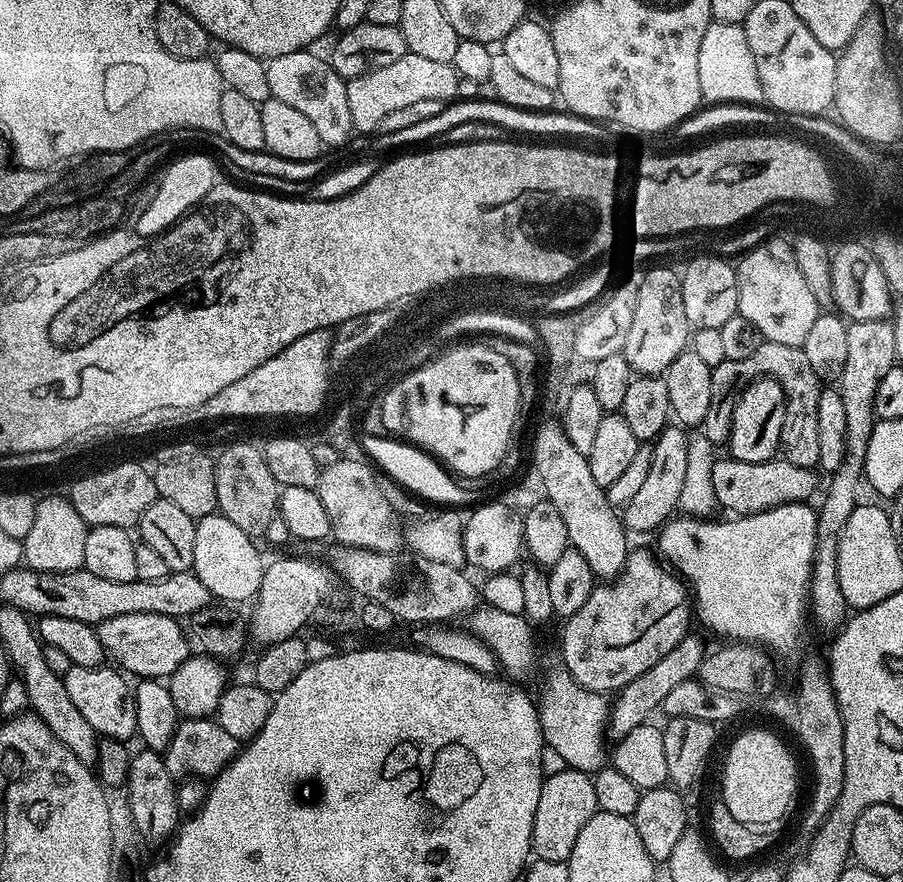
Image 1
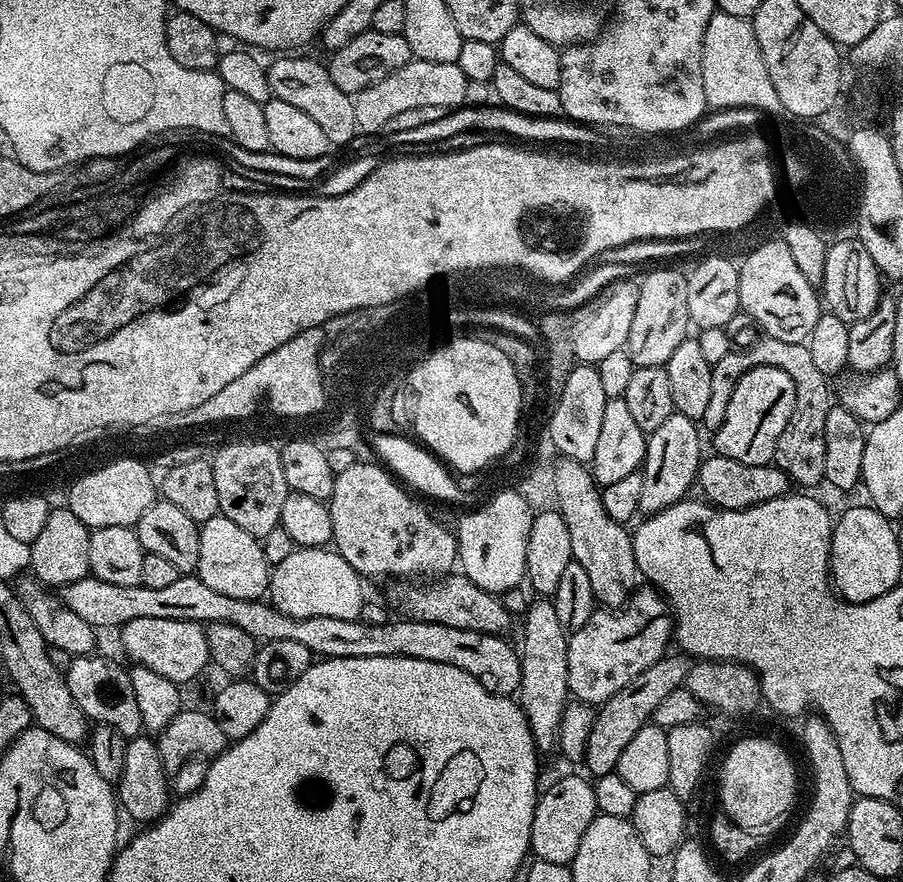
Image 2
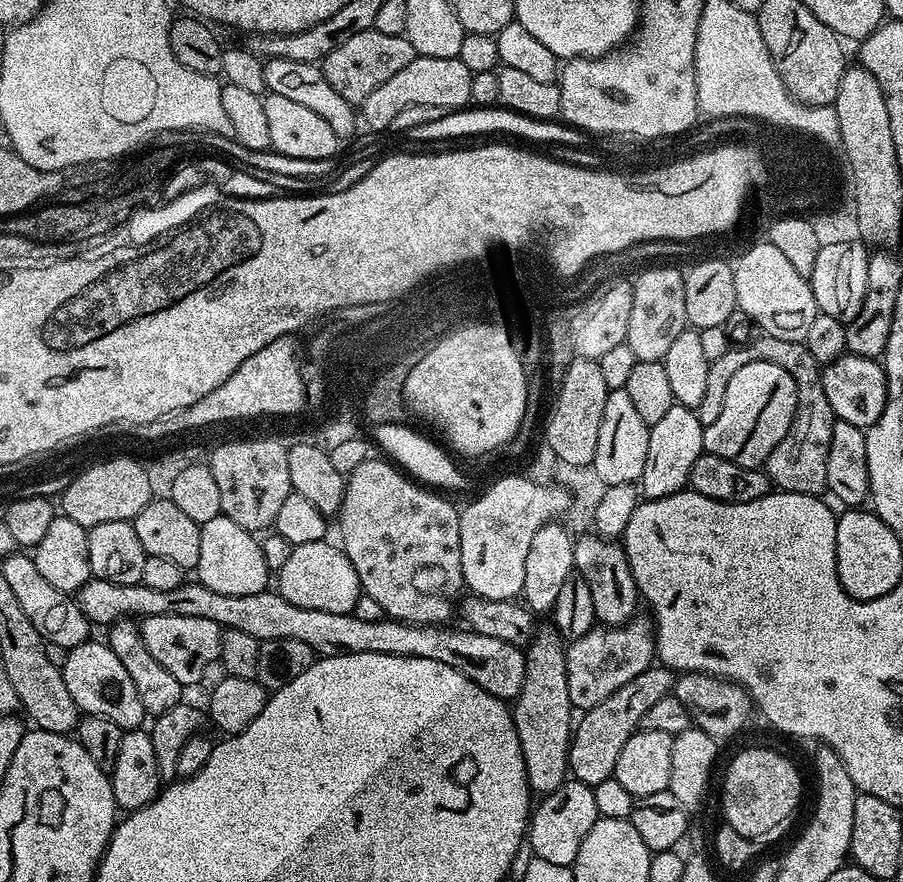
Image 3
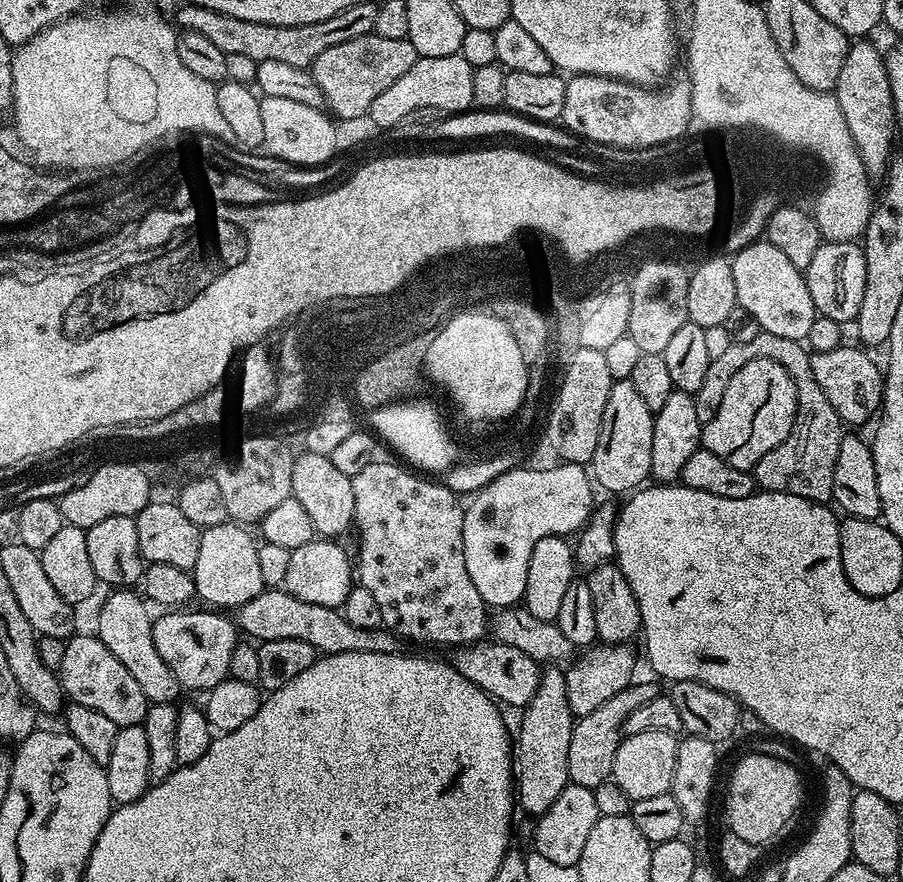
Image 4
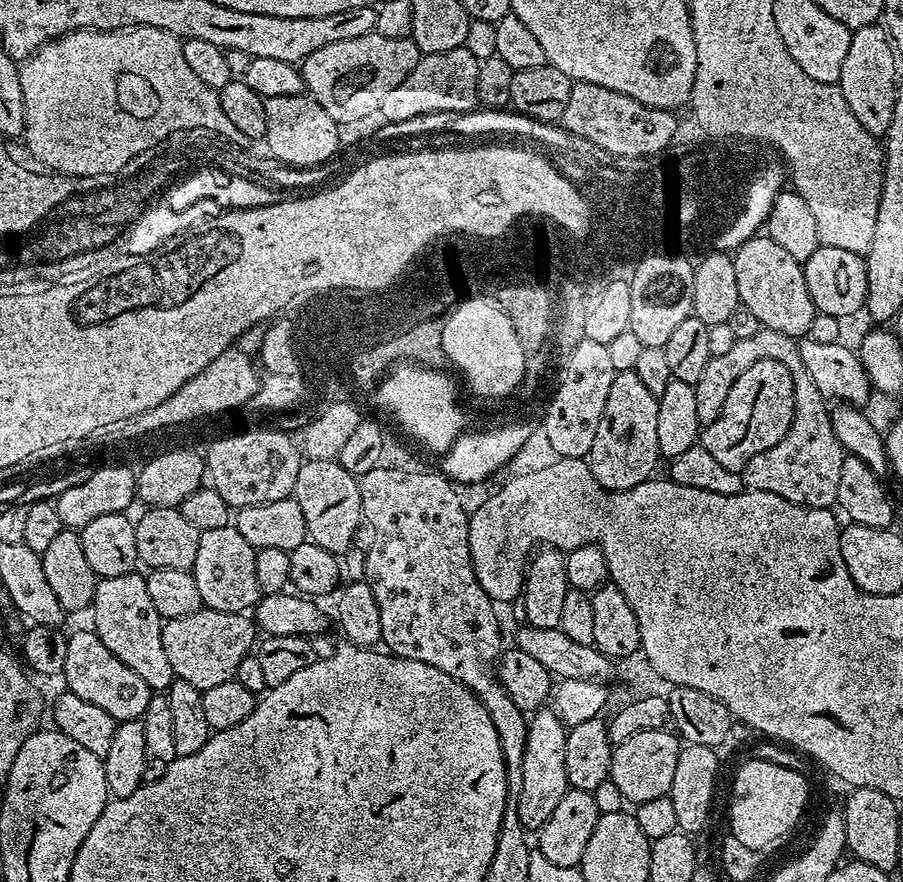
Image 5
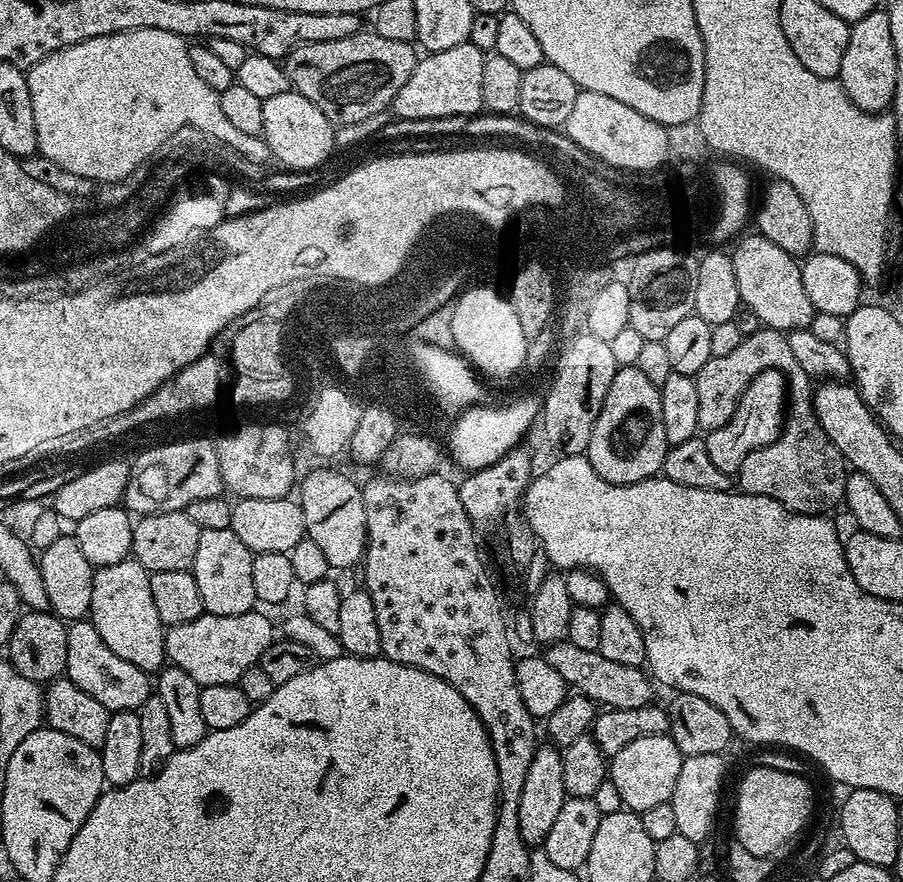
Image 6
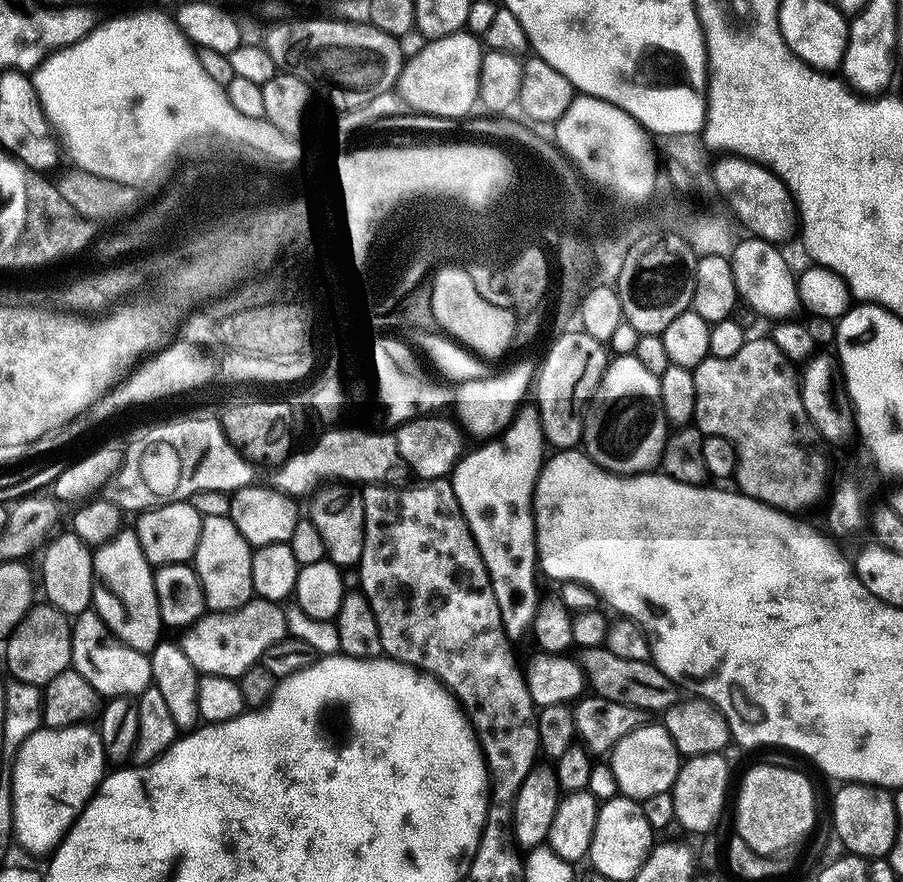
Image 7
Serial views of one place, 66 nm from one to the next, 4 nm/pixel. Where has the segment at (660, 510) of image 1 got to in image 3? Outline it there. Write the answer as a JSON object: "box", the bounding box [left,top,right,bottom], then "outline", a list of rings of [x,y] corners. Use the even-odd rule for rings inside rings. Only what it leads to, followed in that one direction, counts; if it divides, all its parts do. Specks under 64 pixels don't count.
{"box":[638,402,704,500],"outline":[[[673,402],[665,416],[654,422],[648,429],[648,449],[646,450],[646,466],[638,481],[639,491],[644,500],[666,498],[675,492],[683,492],[688,488],[690,466],[704,452],[704,426],[700,424],[695,411]]]}

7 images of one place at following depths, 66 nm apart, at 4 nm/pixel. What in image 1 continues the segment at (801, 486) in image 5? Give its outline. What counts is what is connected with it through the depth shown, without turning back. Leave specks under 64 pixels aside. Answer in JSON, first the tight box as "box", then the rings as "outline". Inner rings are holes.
{"box":[712,340,822,469],"outline":[[[773,340],[761,342],[758,350],[754,350],[754,354],[750,354],[750,358],[724,360],[712,371],[716,374],[716,392],[720,392],[720,396],[724,396],[724,392],[728,392],[728,384],[732,384],[732,380],[736,380],[736,372],[758,372],[764,378],[770,372],[780,372],[780,377],[775,380],[780,383],[784,391],[786,418],[782,422],[779,451],[782,453],[783,459],[794,462],[794,466],[811,469],[817,467],[819,462],[818,404],[822,381],[810,367],[810,361],[806,358],[803,347],[786,346],[782,342]]]}

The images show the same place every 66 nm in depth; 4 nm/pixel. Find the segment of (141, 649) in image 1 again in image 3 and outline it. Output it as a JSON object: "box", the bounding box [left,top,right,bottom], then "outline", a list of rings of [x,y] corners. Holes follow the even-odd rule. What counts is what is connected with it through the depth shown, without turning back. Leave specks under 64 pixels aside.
{"box":[139,614,222,686],"outline":[[[158,614],[146,616],[139,621],[142,642],[146,642],[146,650],[155,658],[165,670],[170,670],[174,678],[185,686],[196,684],[208,672],[208,667],[214,665],[220,659],[220,647],[222,646],[222,629],[218,622],[210,622],[210,618],[182,618],[182,614]]]}

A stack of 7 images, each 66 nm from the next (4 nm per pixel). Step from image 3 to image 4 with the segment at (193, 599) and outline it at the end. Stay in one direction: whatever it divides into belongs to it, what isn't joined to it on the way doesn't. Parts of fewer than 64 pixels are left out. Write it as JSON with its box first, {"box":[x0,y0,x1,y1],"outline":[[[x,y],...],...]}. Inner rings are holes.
{"box":[234,587,541,710],"outline":[[[283,587],[265,588],[258,598],[250,598],[241,608],[235,609],[234,623],[241,633],[244,632],[256,642],[274,638],[298,638],[310,642],[317,653],[333,656],[343,652],[394,652],[401,651],[402,644],[393,632],[375,628],[362,630],[346,622],[343,611],[326,606],[314,606],[314,602],[302,602],[294,594],[285,592]],[[495,642],[466,644],[463,648],[455,649],[451,656],[450,663],[453,668],[457,668],[467,680],[474,682],[474,686],[478,686],[501,705],[509,704],[515,710],[523,710],[530,698],[534,698],[534,690],[538,690],[541,665],[534,658],[530,658],[530,654],[514,650],[514,646]]]}

